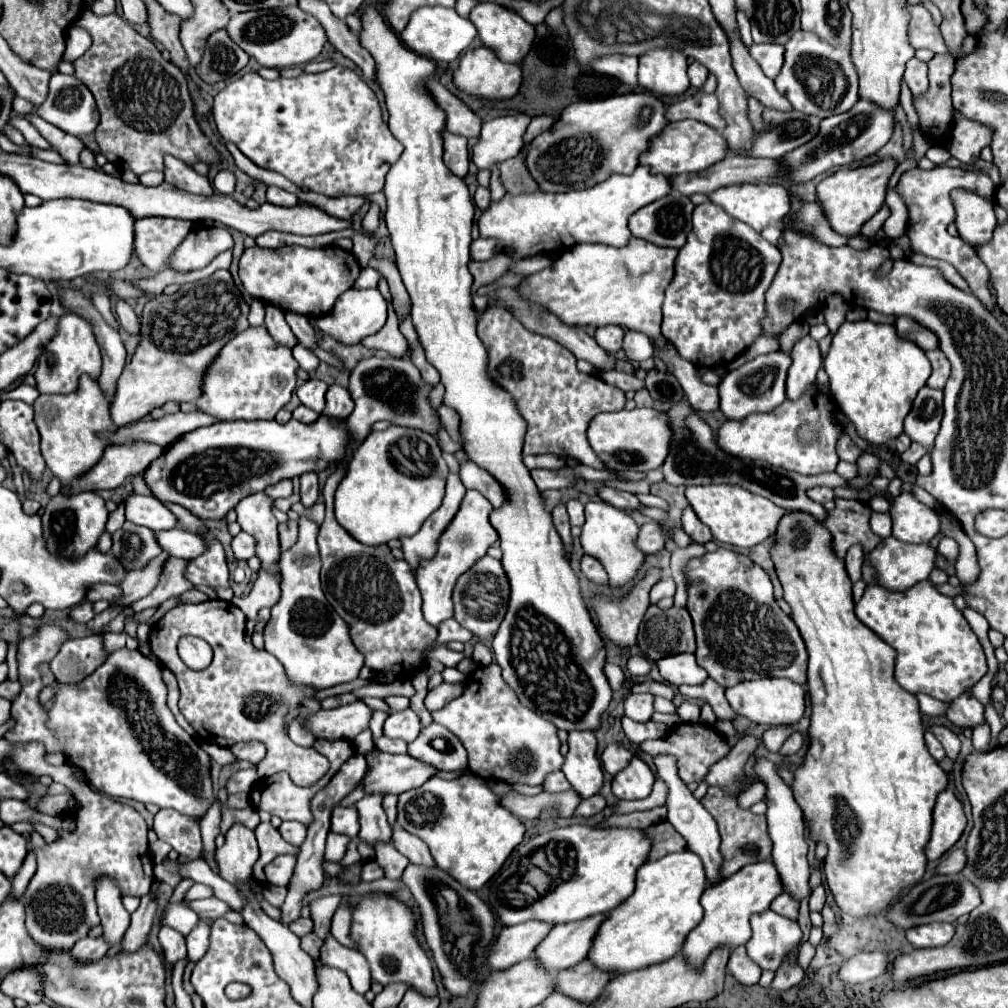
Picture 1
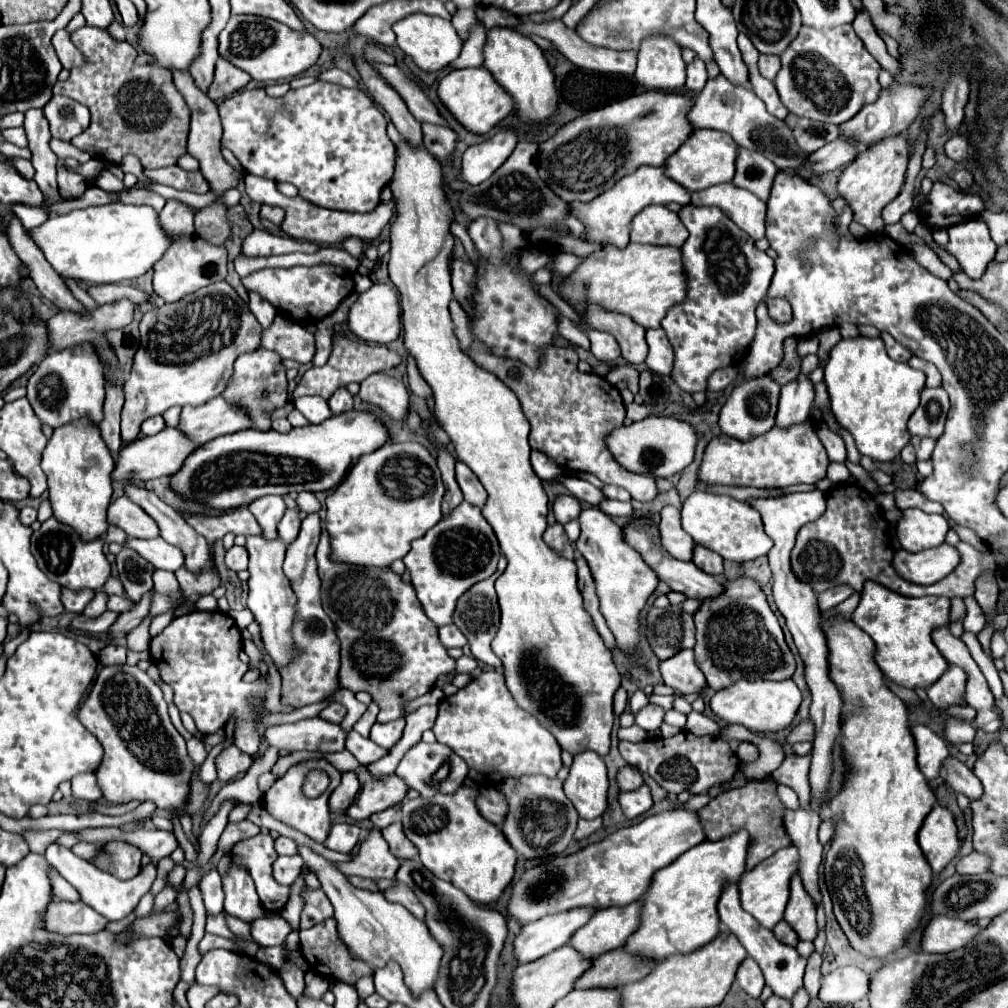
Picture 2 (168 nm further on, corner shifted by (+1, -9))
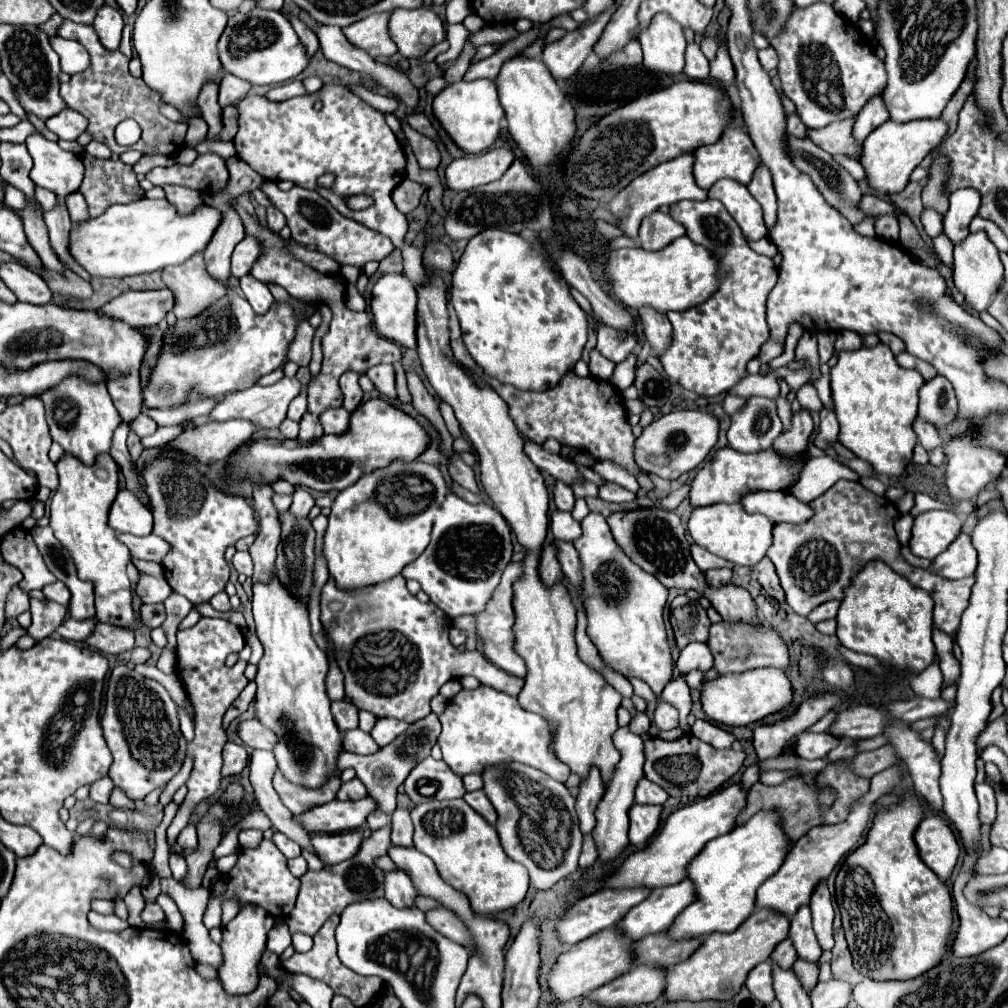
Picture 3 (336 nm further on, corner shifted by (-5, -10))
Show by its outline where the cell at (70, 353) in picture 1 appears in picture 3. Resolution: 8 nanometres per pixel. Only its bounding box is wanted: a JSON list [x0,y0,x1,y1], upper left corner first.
[38,374,122,464]

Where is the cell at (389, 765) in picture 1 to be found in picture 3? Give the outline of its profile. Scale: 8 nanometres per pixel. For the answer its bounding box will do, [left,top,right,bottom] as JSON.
[298,796,378,832]

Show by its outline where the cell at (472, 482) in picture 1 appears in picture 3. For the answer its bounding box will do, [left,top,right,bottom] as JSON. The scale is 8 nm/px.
[448,454,480,494]

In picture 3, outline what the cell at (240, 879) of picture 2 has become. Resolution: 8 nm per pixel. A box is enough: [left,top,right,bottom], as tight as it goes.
[218,904,274,994]

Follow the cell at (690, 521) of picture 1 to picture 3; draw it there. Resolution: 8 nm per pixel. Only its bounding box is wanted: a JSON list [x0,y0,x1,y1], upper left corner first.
[706,568,732,586]

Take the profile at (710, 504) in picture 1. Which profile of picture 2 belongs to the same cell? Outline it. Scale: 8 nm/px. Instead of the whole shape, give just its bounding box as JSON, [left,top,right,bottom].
[682,491,772,563]

